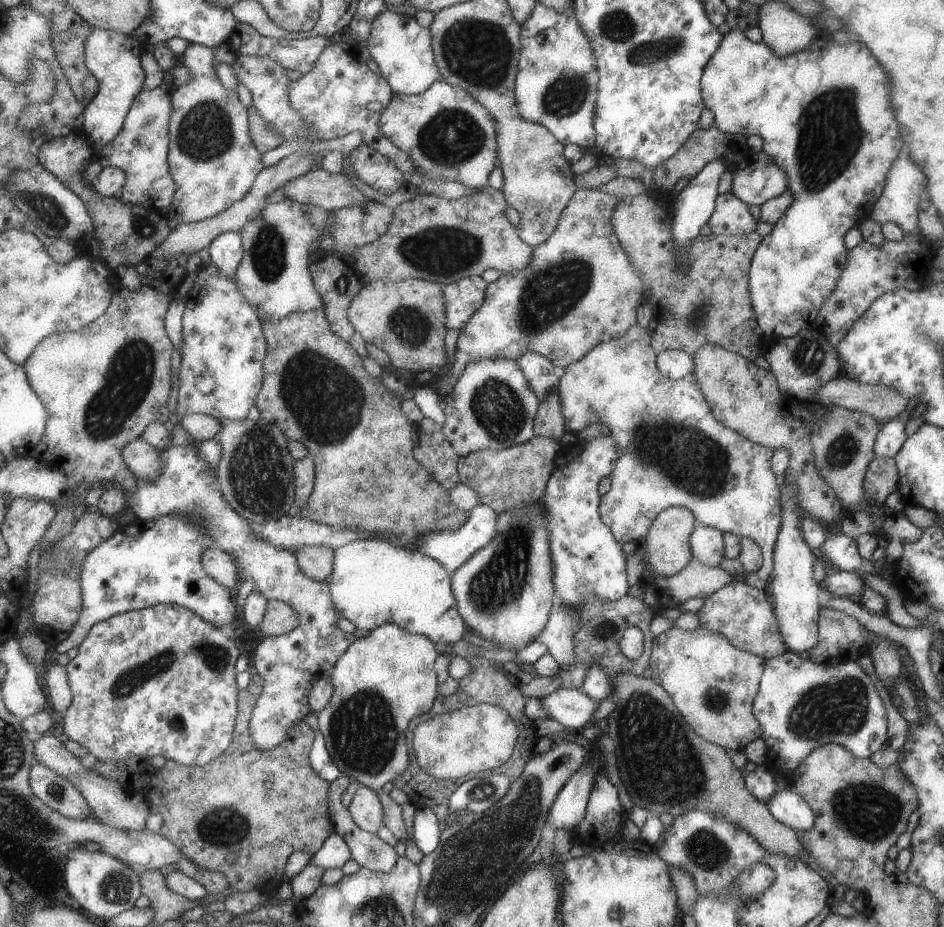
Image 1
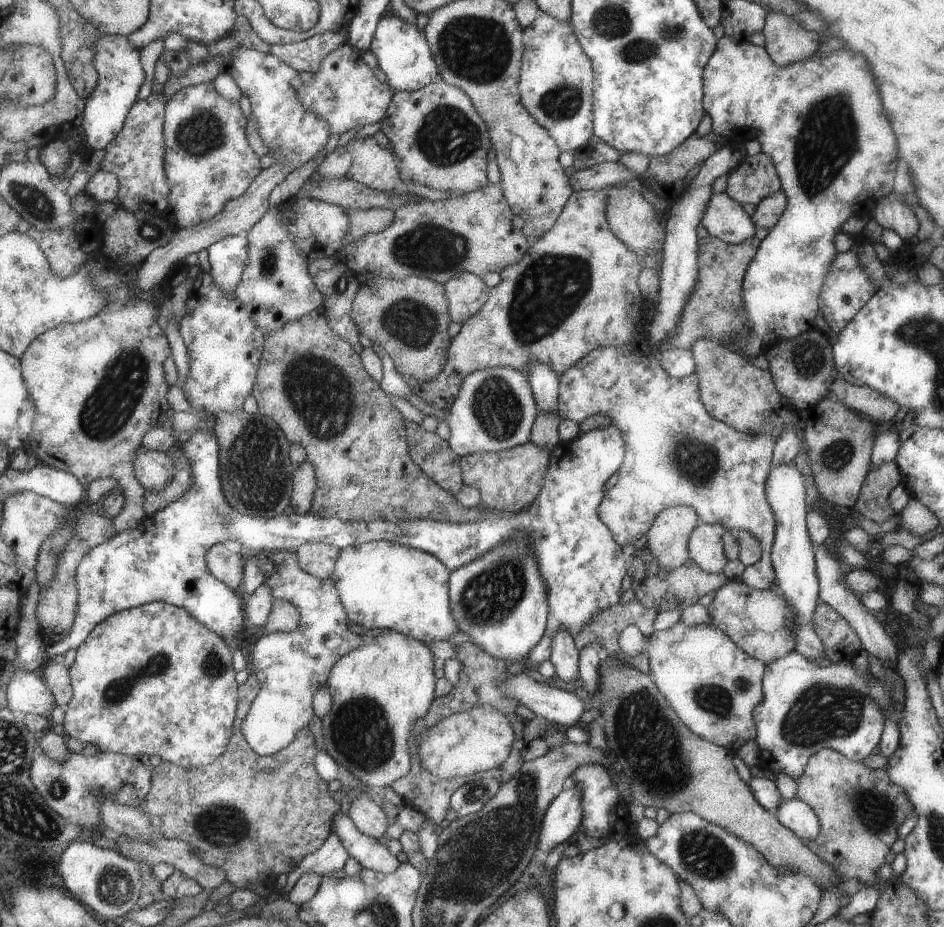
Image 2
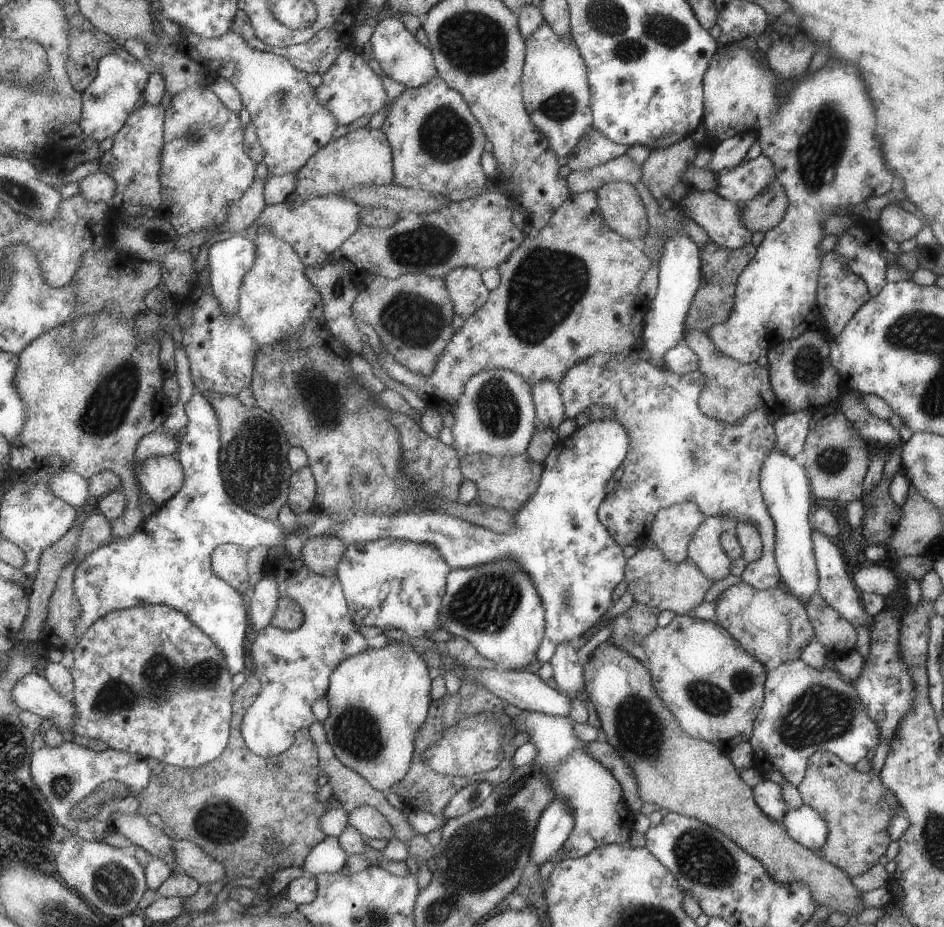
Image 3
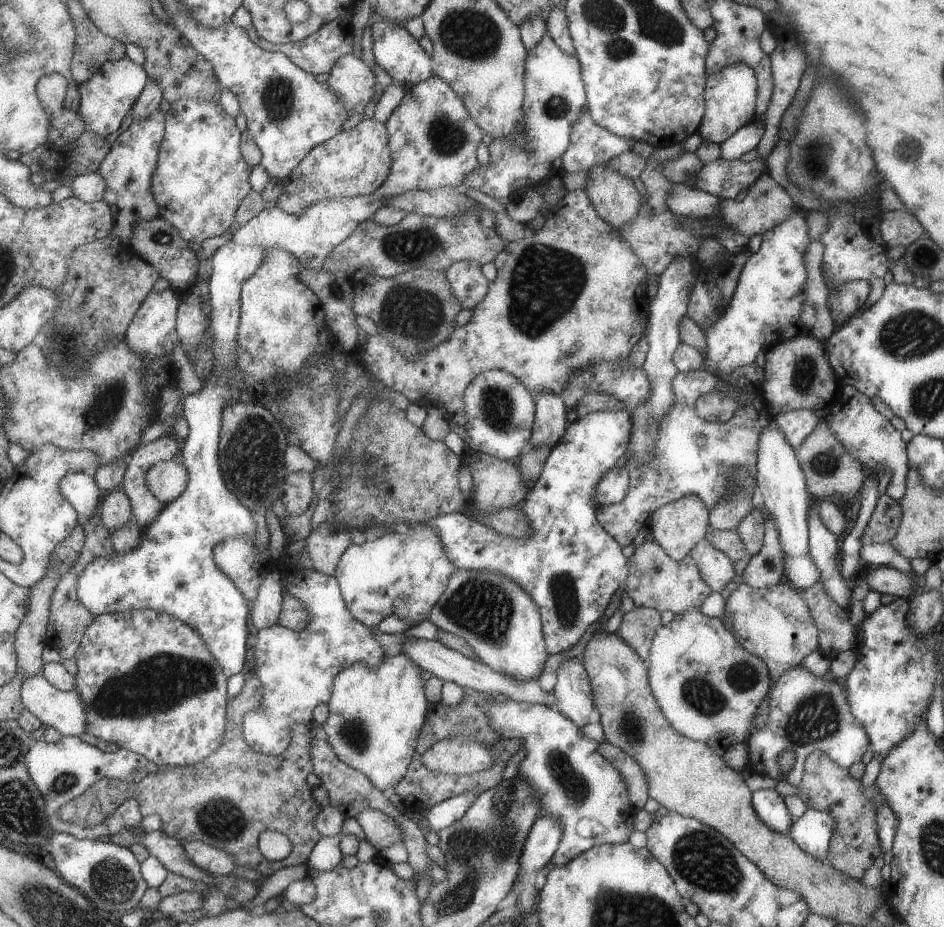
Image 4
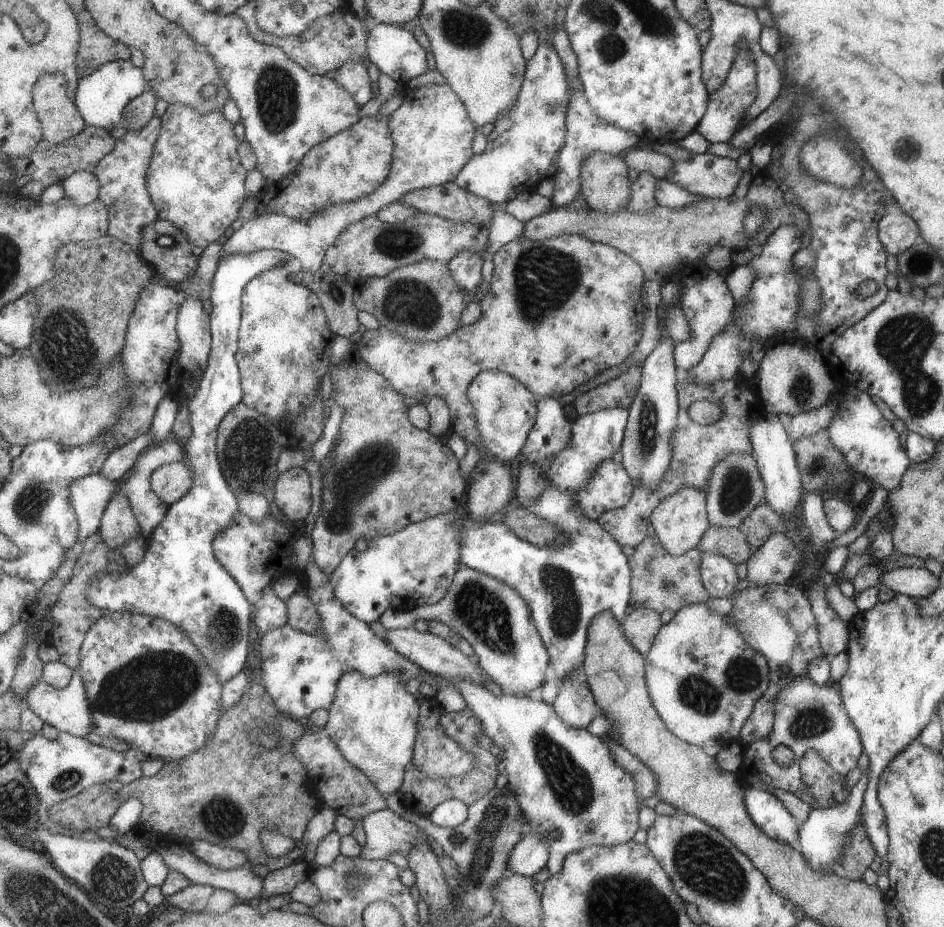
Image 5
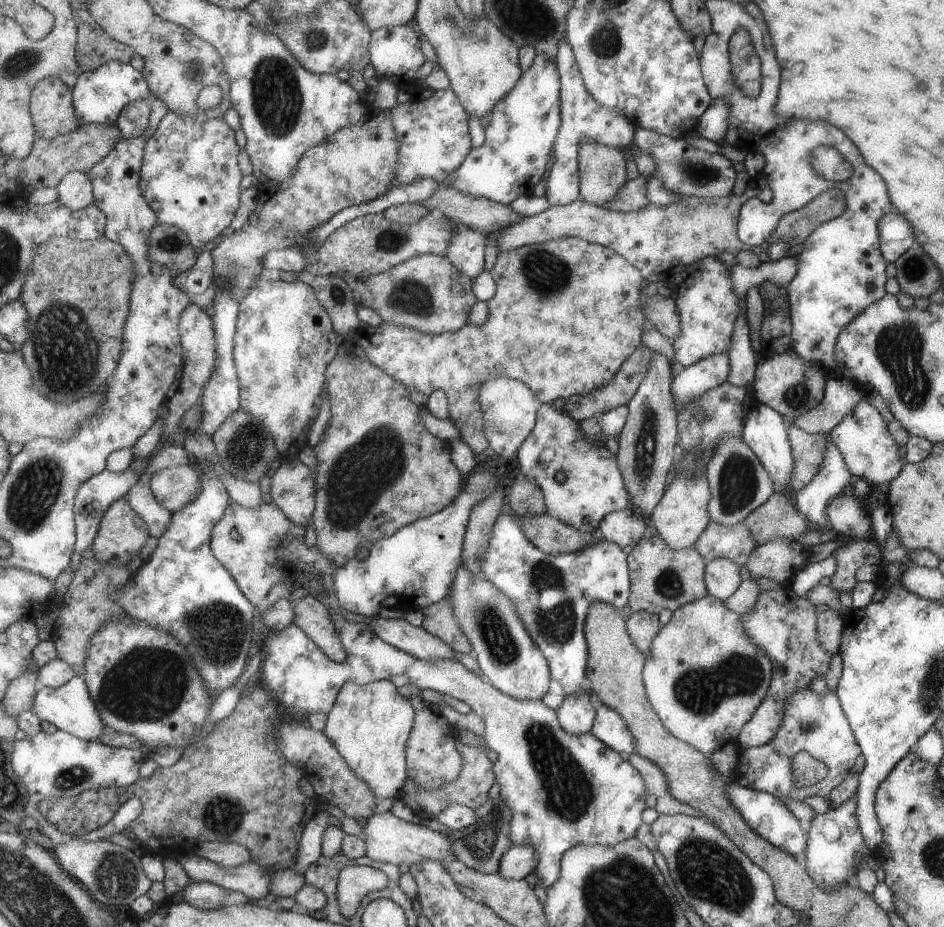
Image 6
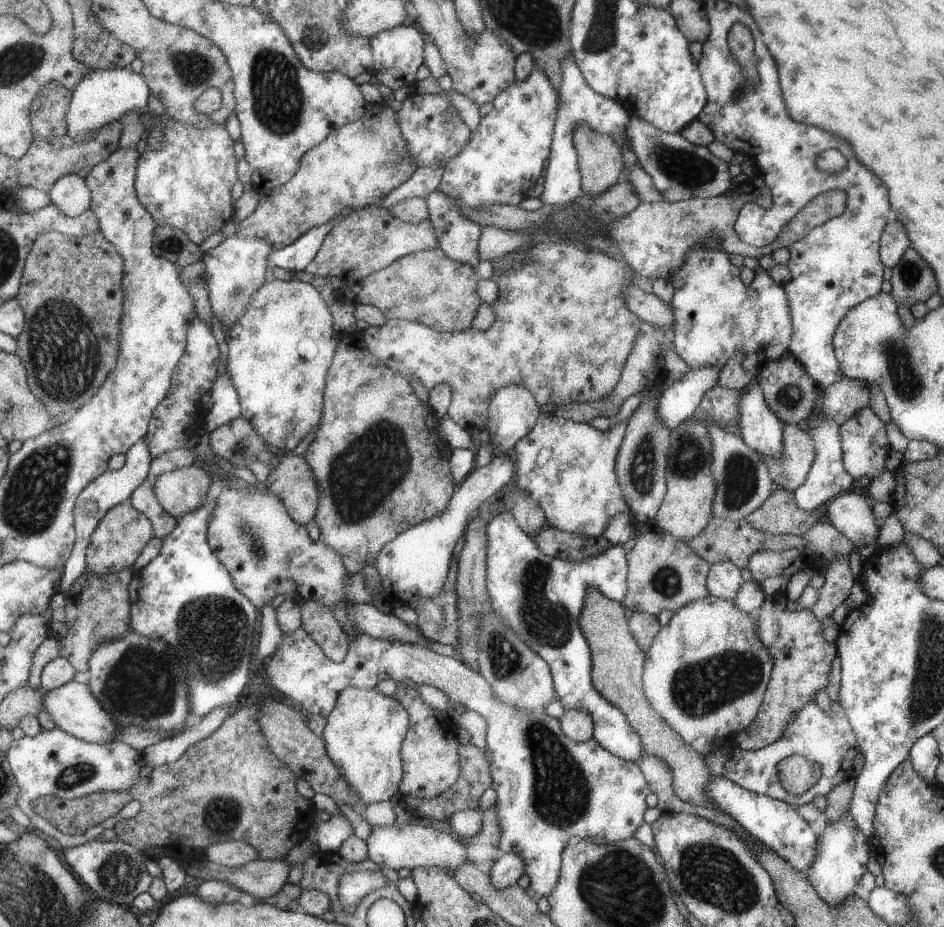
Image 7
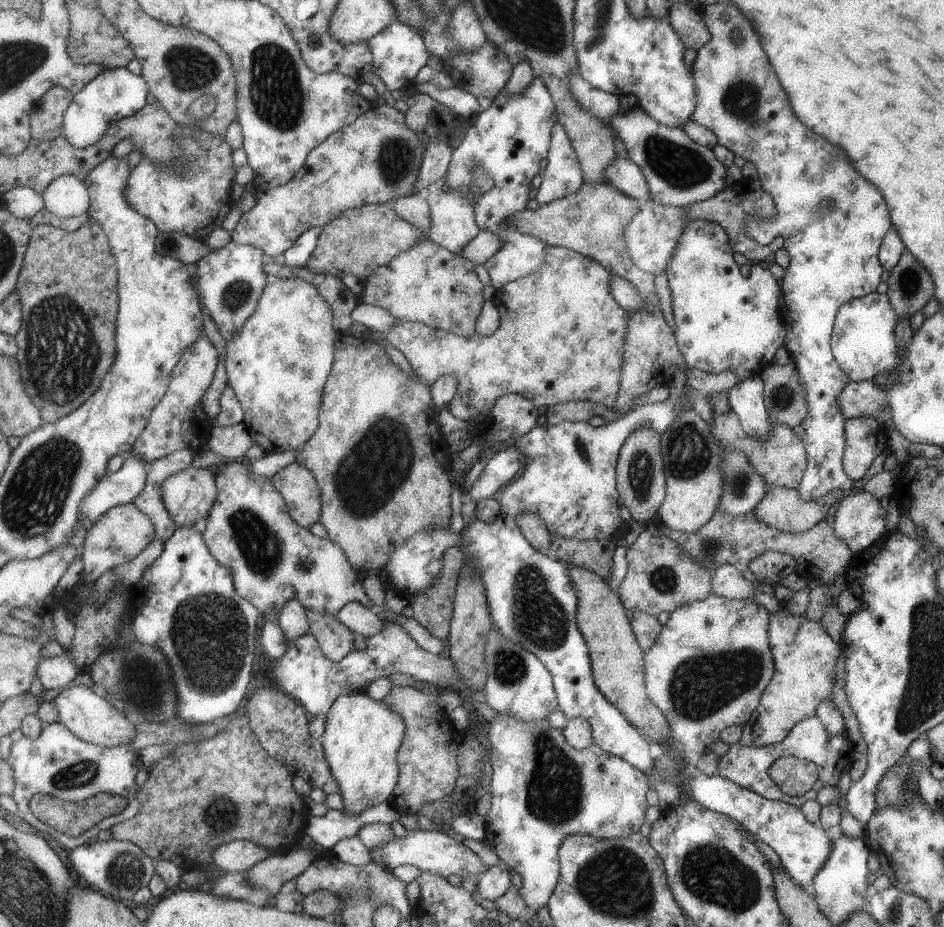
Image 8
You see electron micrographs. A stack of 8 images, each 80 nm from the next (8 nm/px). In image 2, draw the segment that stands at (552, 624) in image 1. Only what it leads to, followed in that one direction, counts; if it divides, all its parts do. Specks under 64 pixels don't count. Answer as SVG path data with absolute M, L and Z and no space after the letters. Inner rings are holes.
M557 628L551 636L551 653L548 659L555 667L555 676L569 683L579 683L578 650L574 646L573 636L565 628Z

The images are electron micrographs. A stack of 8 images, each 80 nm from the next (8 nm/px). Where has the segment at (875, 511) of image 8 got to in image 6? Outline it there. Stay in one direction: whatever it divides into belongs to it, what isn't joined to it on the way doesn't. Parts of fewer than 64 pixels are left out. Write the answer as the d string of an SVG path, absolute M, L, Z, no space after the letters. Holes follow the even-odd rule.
M851 491L835 495L827 503L825 513L829 528L839 535L859 540L872 536L868 512L861 509L861 503Z

